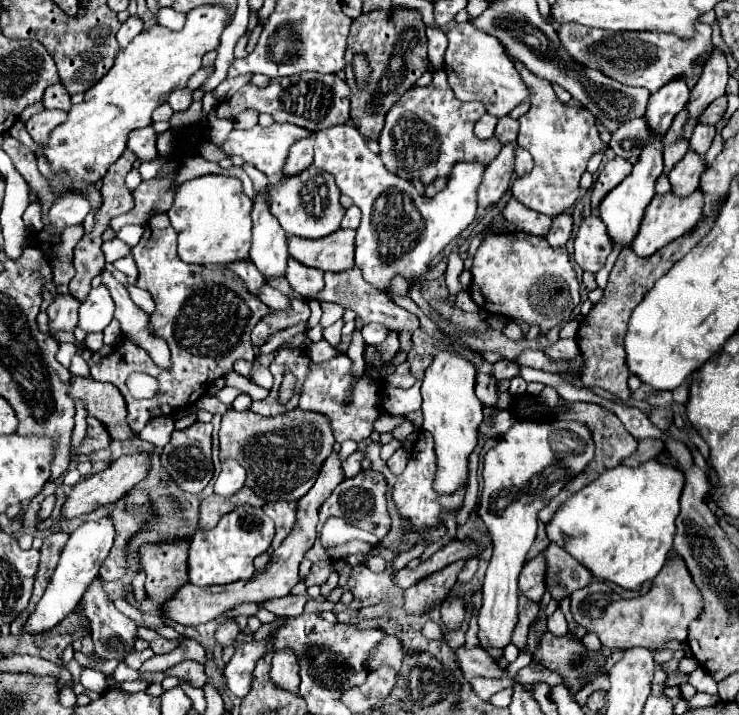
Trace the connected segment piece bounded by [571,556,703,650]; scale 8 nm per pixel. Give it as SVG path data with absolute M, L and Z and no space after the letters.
M669 558L663 570L655 576L651 590L645 596L623 600L607 590L605 582L593 580L589 586L571 594L571 612L577 624L595 632L603 646L611 650L627 650L635 646L655 648L673 640L685 642L689 624L699 618L703 610L701 592L697 590L683 558Z

